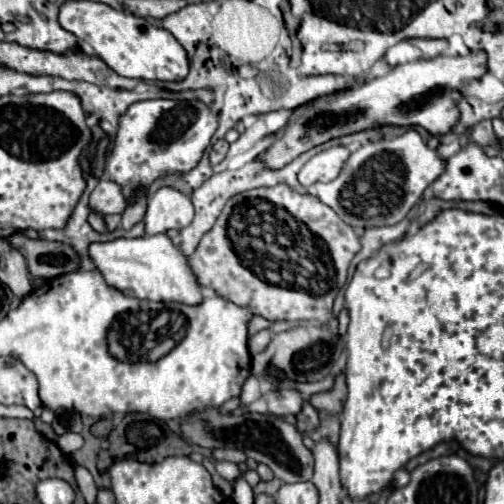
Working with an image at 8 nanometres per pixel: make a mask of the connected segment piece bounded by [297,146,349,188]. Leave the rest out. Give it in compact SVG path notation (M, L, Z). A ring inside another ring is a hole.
M335 146L325 152L319 152L301 168L297 180L303 188L309 188L315 182L331 182L337 178L347 158L349 158L349 150L343 146Z

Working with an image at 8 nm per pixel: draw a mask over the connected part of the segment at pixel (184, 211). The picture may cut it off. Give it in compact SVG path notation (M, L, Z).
M161 188L147 202L147 212L143 220L145 234L155 236L173 228L181 230L189 226L191 220L193 220L193 206L189 196L171 188Z

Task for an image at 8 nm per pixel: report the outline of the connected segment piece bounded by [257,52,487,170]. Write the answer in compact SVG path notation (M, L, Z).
M471 52L469 56L457 58L439 56L415 64L397 66L389 74L369 80L355 90L339 92L331 102L313 102L311 106L307 106L303 114L299 114L283 130L273 134L273 142L257 156L257 160L269 170L279 170L309 148L325 144L333 138L381 126L423 126L433 136L447 134L461 118L457 100L463 98L461 92L465 80L481 80L485 72L487 58L483 52Z

